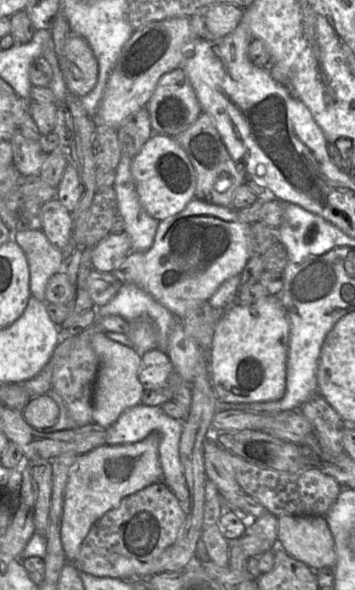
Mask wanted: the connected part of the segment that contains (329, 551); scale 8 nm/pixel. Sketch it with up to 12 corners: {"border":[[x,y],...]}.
{"border":[[281,516],[281,548],[313,570],[334,567],[324,517]]}

